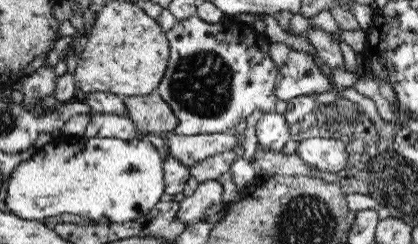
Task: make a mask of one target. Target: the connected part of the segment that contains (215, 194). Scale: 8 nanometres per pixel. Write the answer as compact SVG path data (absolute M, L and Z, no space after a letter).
M219 180L199 184L192 195L178 203L176 220L186 225L200 221L210 207L221 202L221 197L222 184Z

